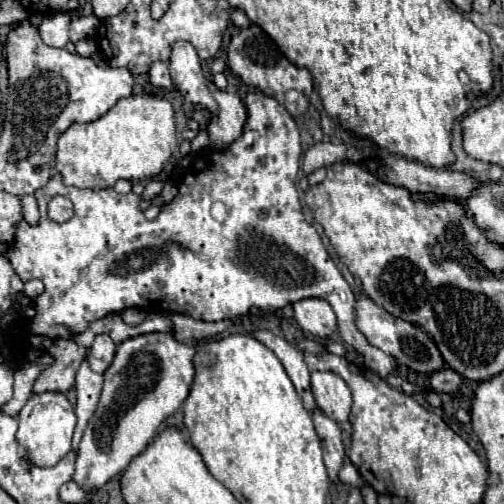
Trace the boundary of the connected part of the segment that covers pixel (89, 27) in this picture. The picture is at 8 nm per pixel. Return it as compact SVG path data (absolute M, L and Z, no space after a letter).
M91 14L91 16L81 16L77 20L71 22L71 30L69 30L69 40L75 44L77 40L83 40L87 36L93 36L95 30L99 26L99 20Z

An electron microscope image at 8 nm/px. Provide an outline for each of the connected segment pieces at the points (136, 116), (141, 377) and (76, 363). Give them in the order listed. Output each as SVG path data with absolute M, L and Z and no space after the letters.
M133 94L121 98L105 116L89 124L73 124L57 140L57 172L75 188L111 188L117 180L155 178L177 150L173 108L159 96Z
M141 334L117 346L115 360L105 370L103 392L93 418L87 422L73 480L89 490L101 488L115 474L125 470L155 436L163 422L173 416L189 396L195 366L195 346L179 342L173 334Z
M57 338L53 340L53 346L47 350L53 358L53 364L47 366L35 386L33 392L47 392L47 390L59 390L67 392L75 384L75 372L81 366L81 362L87 358L87 348L81 348L79 344L73 344L73 340Z

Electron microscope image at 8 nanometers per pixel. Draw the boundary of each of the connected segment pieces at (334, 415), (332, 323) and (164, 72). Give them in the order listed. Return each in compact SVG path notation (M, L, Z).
M313 372L311 390L317 406L335 422L345 422L351 410L351 392L333 372Z
M305 298L293 304L297 324L319 340L327 340L337 330L337 318L331 306L319 298Z
M155 62L149 70L149 80L151 80L153 86L163 88L167 92L175 90L175 84L173 84L173 78L169 74L169 64L167 62Z

